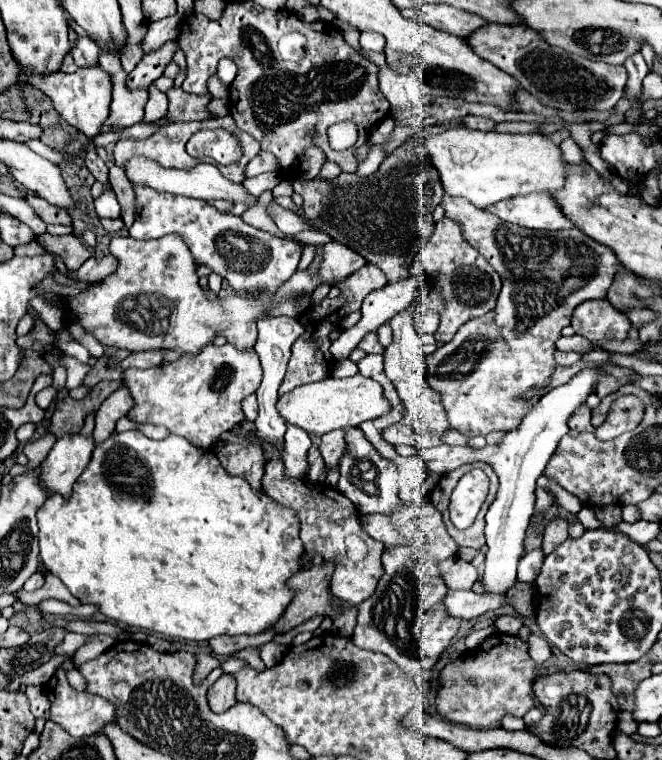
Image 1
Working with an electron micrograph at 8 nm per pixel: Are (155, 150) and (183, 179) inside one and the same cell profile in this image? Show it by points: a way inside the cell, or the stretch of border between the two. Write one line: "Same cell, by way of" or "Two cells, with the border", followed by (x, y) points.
Two cells, with the border (125, 169), (130, 160), (135, 157), (153, 160), (162, 168), (167, 169), (190, 169), (201, 161)

